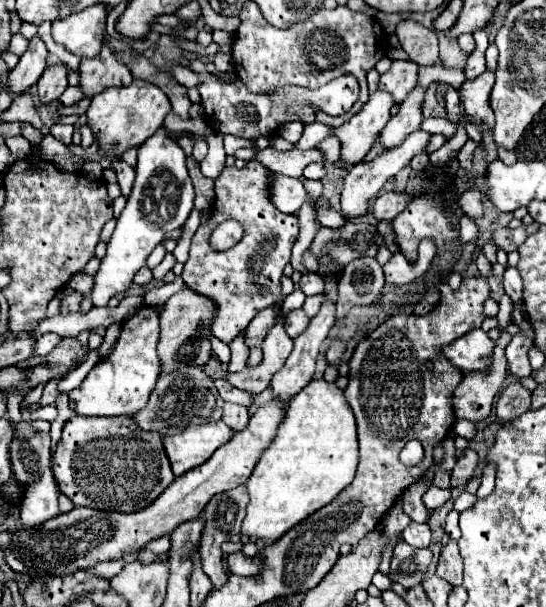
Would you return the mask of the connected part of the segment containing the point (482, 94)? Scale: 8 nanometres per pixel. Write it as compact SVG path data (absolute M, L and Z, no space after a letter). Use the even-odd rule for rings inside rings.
M485 71L479 77L475 77L471 83L463 83L459 91L459 101L465 109L465 121L481 123L485 129L491 129L495 125L493 111L489 107L489 93L495 83L495 73Z

